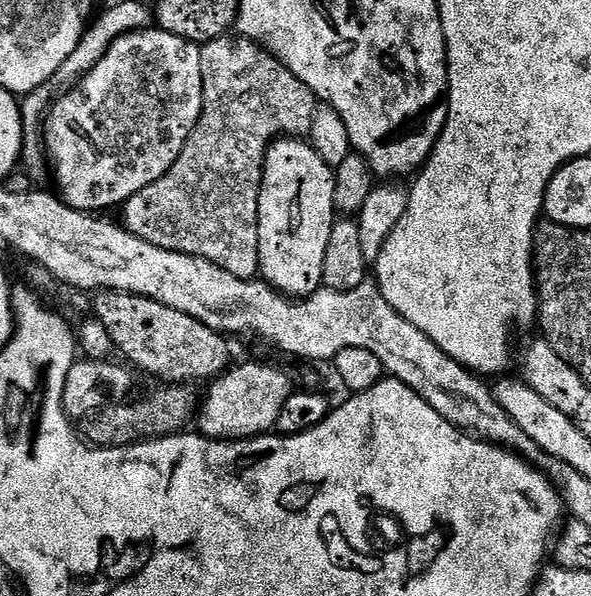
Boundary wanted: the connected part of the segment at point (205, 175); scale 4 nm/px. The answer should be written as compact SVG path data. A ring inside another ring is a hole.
M238 35L218 37L215 41L210 41L208 45L202 46L202 51L203 114L199 117L199 122L195 124L195 129L191 132L191 138L185 143L181 155L175 160L170 171L161 179L149 183L149 187L137 191L137 195L133 195L130 199L123 202L121 206L123 218L121 218L121 221L130 233L137 235L141 239L145 239L149 243L153 243L155 247L200 257L217 267L221 267L225 271L229 271L231 275L237 275L237 279L250 281L260 276L259 196L261 195L261 187L263 186L263 168L265 167L265 159L267 158L267 148L274 141L278 141L280 137L306 138L313 127L317 98L312 89L305 87L305 83L301 83L301 79L297 79L297 75L293 75L293 71L289 71L283 66L283 62L276 59L273 54L268 53L262 45L258 45L256 41L251 41L247 37L240 37Z

